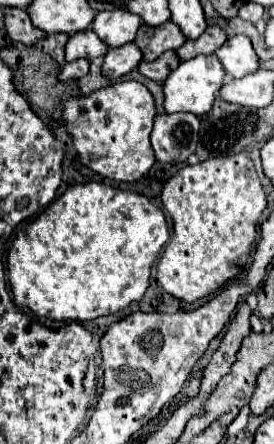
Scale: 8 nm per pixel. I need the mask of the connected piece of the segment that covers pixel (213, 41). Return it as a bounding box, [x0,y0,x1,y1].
[176,26,228,60]

